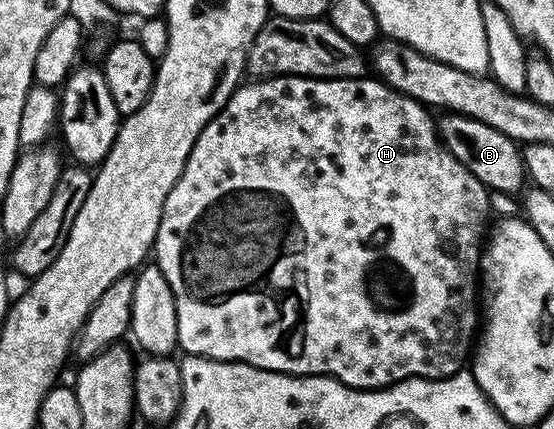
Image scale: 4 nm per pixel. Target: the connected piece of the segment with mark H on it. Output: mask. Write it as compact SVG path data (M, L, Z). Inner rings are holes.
M278 75L259 80L248 80L237 86L228 103L216 114L215 118L209 120L206 128L202 128L202 132L186 160L182 176L174 184L174 188L170 188L170 196L166 196L162 220L158 224L156 233L154 262L160 267L162 276L166 276L166 280L174 292L176 315L178 316L176 340L179 349L181 351L184 349L185 355L196 354L199 358L213 358L219 362L245 362L260 370L273 370L279 374L337 378L342 384L352 386L355 390L383 390L384 387L392 386L395 382L405 382L407 378L448 378L451 374L457 374L459 370L465 369L474 350L474 339L478 334L478 275L480 274L482 243L486 238L484 225L488 222L490 190L441 145L441 141L437 137L433 115L428 114L431 113L422 103L415 102L413 98L407 98L405 94L400 94L396 90L391 90L385 82L372 76L344 79Z

